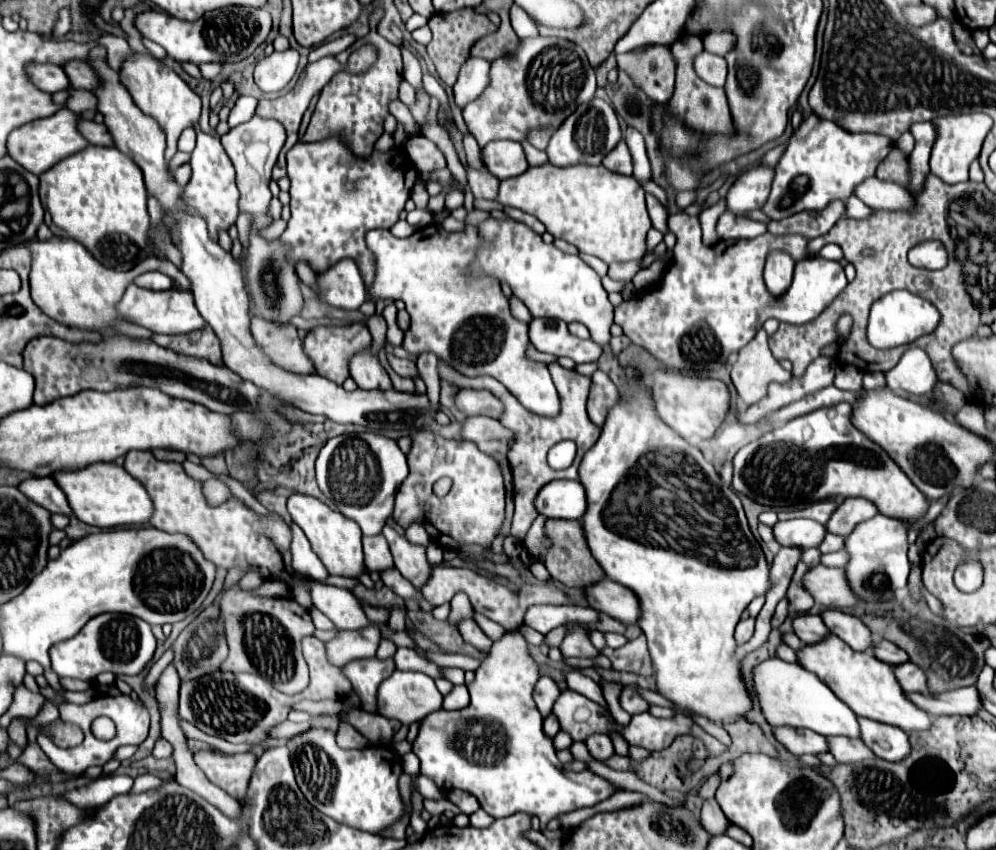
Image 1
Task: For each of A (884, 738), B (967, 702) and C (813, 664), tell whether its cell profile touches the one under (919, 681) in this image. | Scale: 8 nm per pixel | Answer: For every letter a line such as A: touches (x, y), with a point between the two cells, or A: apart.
A: apart
B: touches (916, 691)
C: touches (896, 679)

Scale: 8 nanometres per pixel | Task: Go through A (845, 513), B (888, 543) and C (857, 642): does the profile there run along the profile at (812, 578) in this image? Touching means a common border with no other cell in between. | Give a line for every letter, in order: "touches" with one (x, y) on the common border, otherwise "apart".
A: apart
B: touches (850, 585)
C: touches (836, 608)

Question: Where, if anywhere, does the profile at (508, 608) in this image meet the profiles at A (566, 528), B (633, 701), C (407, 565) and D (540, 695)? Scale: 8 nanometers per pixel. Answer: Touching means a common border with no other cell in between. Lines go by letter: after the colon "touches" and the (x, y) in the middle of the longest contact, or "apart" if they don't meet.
A: touches (556, 582)
B: apart
C: touches (428, 579)
D: apart

